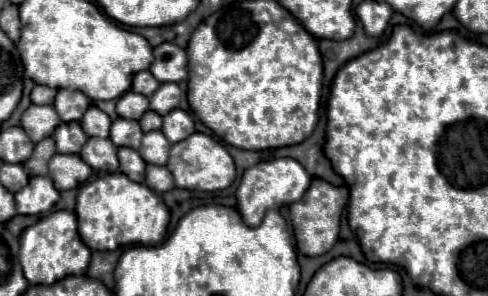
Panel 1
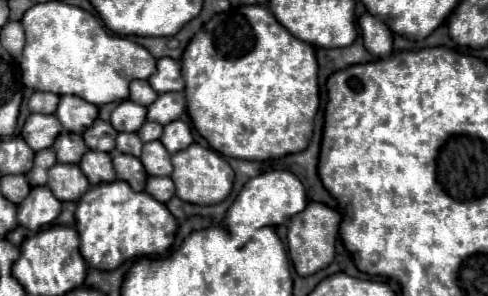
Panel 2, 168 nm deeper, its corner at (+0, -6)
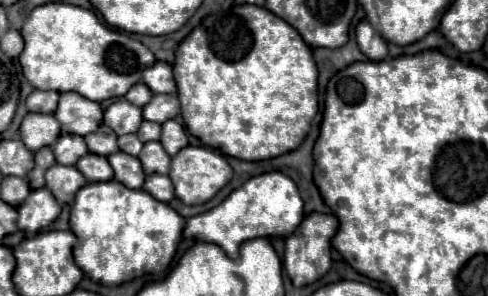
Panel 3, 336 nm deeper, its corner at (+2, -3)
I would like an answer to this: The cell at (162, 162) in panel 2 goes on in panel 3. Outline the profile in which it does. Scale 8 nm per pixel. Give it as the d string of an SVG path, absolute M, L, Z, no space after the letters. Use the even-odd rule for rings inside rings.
M156 141L156 143L144 143L140 155L138 155L144 171L150 173L160 173L160 175L168 175L170 169L170 155L164 151L164 147Z

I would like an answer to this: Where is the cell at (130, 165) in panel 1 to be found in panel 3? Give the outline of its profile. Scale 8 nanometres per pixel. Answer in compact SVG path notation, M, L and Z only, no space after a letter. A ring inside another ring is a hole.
M114 153L108 157L112 169L114 169L114 179L124 183L126 187L132 187L132 189L140 189L144 185L144 169L142 169L142 163L138 157L132 157L128 153Z

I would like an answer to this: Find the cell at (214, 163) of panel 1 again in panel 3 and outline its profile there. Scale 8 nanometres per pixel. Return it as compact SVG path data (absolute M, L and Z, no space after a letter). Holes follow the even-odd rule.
M188 145L178 155L172 157L170 179L174 183L178 199L182 199L186 205L200 205L200 203L210 201L232 179L232 167L228 165L222 153L208 149L208 147Z

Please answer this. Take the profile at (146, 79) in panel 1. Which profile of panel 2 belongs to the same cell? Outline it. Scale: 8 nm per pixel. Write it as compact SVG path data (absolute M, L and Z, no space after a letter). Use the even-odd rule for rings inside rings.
M148 80L130 82L130 100L132 102L138 102L140 106L150 106L150 102L154 102L154 98L158 98L158 94L152 90Z

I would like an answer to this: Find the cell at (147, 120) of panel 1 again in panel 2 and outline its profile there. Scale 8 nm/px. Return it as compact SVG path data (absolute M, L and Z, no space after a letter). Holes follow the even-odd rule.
M146 122L140 130L138 130L138 136L142 138L142 142L152 142L152 140L158 140L162 136L162 126L156 124L156 122Z

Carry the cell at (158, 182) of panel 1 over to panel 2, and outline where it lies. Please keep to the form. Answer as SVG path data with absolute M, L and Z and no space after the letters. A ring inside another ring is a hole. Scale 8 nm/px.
M148 178L146 192L164 204L174 196L174 182L170 178Z

